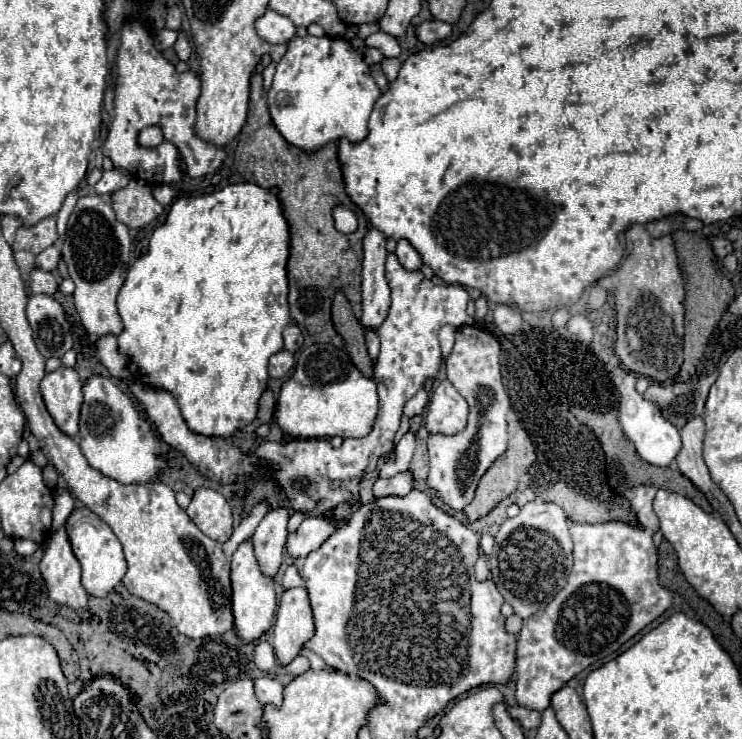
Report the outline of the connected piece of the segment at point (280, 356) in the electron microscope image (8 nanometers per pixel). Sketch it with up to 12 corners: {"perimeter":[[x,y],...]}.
{"perimeter":[[279,351],[269,359],[269,375],[283,377],[293,367],[293,353]]}

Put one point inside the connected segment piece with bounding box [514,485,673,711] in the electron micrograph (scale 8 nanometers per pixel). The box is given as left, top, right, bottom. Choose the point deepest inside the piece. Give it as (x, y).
(587, 621)

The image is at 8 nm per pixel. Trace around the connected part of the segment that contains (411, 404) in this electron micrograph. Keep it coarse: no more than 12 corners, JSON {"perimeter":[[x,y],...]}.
{"perimeter":[[427,379],[421,391],[405,403],[407,417],[421,415],[435,379]]}

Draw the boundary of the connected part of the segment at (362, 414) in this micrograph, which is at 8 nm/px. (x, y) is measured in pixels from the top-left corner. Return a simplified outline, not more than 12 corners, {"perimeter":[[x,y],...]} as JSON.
{"perimeter":[[333,345],[299,353],[273,421],[297,439],[365,437],[377,385]]}

